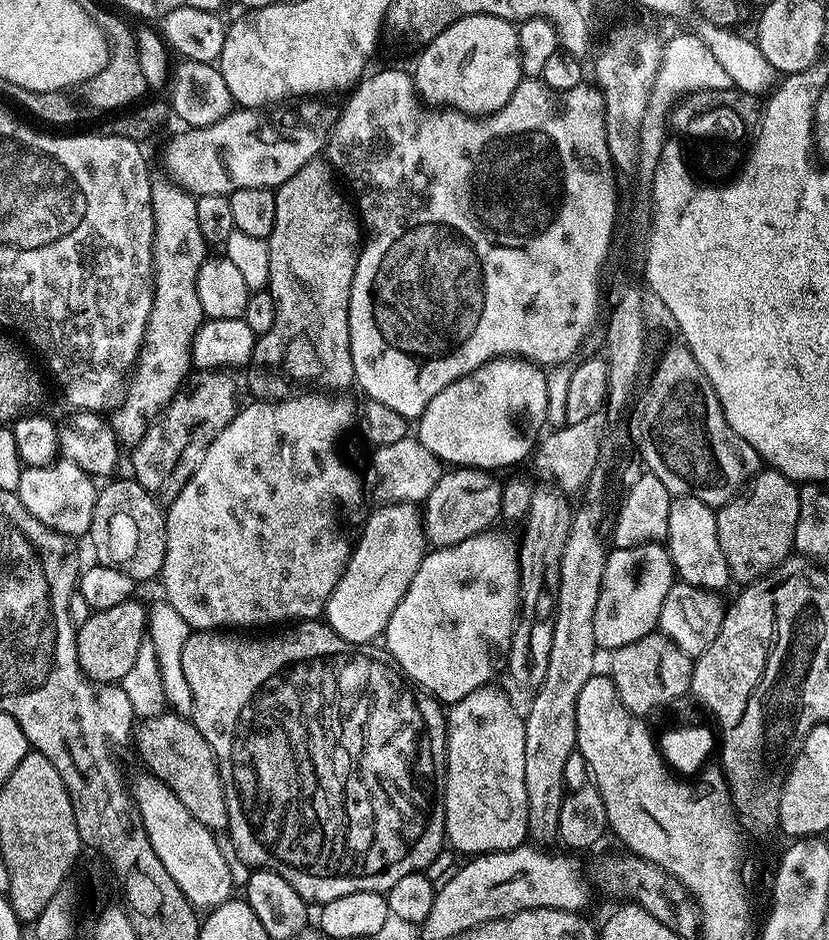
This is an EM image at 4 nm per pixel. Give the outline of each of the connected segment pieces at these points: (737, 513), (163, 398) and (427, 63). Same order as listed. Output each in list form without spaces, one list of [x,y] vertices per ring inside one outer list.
[[[761,470],[747,485],[746,491],[715,509],[716,525],[718,526],[718,546],[722,546],[722,554],[726,558],[728,575],[733,581],[741,580],[741,585],[747,586],[753,580],[761,580],[779,564],[793,555],[796,543],[796,527],[800,513],[800,488],[797,481],[786,478],[775,470]]]
[[[156,182],[152,185],[152,309],[144,331],[144,342],[131,373],[133,376],[128,384],[128,397],[124,400],[124,420],[128,424],[143,425],[144,416],[159,417],[189,379],[194,368],[192,343],[197,330],[206,319],[202,302],[198,302],[196,283],[198,270],[209,255],[210,246],[202,238],[202,230],[198,227],[198,218],[194,211],[196,197],[176,184],[163,183]]]
[[[463,16],[458,22],[446,26],[429,44],[423,45],[420,57],[416,60],[414,71],[414,88],[419,99],[428,104],[440,104],[441,109],[451,110],[469,118],[491,116],[506,102],[510,94],[520,85],[520,51],[518,50],[517,25],[508,20],[493,16]]]

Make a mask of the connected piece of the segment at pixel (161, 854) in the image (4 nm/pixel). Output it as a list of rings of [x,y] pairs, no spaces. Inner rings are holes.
[[[143,774],[130,784],[130,796],[134,801],[134,811],[140,815],[142,826],[146,830],[146,838],[150,838],[150,846],[154,846],[154,854],[166,866],[166,874],[178,882],[178,890],[186,894],[186,898],[197,910],[211,910],[226,903],[233,895],[232,876],[228,864],[216,845],[217,838],[205,824],[198,822],[182,802],[178,802],[178,794],[170,790],[154,775]]]

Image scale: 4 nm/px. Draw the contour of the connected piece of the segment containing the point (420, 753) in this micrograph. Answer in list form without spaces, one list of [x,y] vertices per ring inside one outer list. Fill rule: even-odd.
[[[323,619],[302,620],[273,632],[276,632],[273,636],[248,636],[252,634],[233,634],[228,630],[192,630],[186,638],[186,646],[182,646],[182,674],[186,674],[186,682],[190,682],[193,702],[190,719],[202,734],[202,738],[210,742],[216,755],[216,764],[220,768],[228,811],[226,835],[232,839],[232,848],[236,851],[237,858],[242,863],[249,864],[249,869],[277,872],[279,876],[286,878],[286,882],[290,882],[293,890],[309,905],[319,906],[334,902],[334,898],[342,898],[342,894],[354,894],[362,890],[387,894],[390,886],[398,882],[398,878],[406,878],[406,874],[411,872],[428,870],[435,862],[440,847],[445,847],[446,844],[444,758],[436,758],[436,748],[432,748],[432,732],[428,732],[428,720],[424,720],[424,712],[420,712],[420,690],[413,687],[408,677],[391,659],[383,655],[371,656],[365,645],[346,642],[346,638],[339,636]],[[350,714],[356,716],[352,724],[360,726],[378,726],[380,722],[384,722],[384,740],[366,740],[364,744],[368,752],[370,748],[372,752],[374,748],[378,748],[380,756],[378,760],[374,756],[358,760],[360,766],[354,766],[358,770],[328,770],[330,724],[346,724],[346,718],[350,718]]]

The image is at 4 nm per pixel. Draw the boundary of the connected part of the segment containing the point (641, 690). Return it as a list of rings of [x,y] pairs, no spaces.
[[[657,630],[630,646],[622,646],[611,653],[612,669],[610,675],[620,701],[635,716],[647,717],[647,712],[667,705],[680,697],[687,697],[692,686],[693,657],[679,649],[669,636]]]

